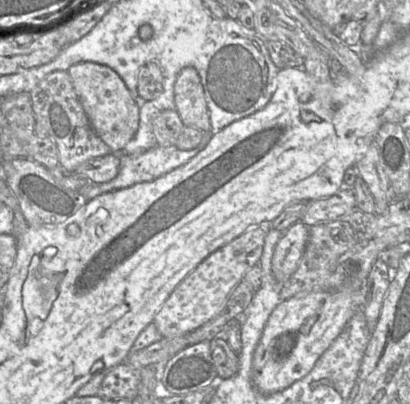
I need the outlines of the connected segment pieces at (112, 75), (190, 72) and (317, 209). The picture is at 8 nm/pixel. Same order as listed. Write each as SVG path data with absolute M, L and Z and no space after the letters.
M93 62L71 66L68 74L73 88L96 134L114 154L123 152L139 127L139 106L122 78L111 68Z
M185 67L181 70L174 93L176 111L183 124L204 133L212 133L205 92L196 69Z
M342 187L334 195L306 202L301 221L311 227L350 214L356 209L353 188Z

